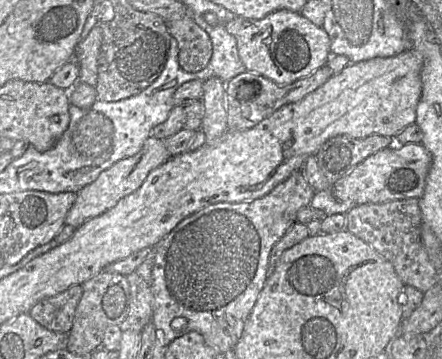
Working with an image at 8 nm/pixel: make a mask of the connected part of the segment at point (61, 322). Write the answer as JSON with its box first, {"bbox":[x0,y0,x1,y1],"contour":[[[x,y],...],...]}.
{"bbox":[28,285,82,334],"contour":[[[82,285],[71,286],[55,296],[39,301],[28,313],[46,329],[67,334],[73,326],[75,311],[82,294]]]}

